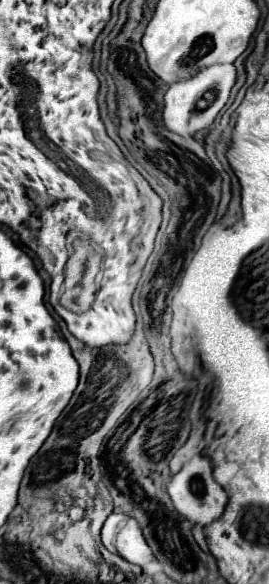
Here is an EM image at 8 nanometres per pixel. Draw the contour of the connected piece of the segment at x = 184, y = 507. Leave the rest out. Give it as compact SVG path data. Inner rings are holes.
M194 457L190 459L170 481L168 485L168 493L170 493L170 499L174 503L174 509L182 515L182 517L188 517L188 521L192 525L200 525L200 527L208 527L212 521L216 521L222 513L224 513L224 507L226 507L226 493L224 489L212 479L212 465L206 457Z

